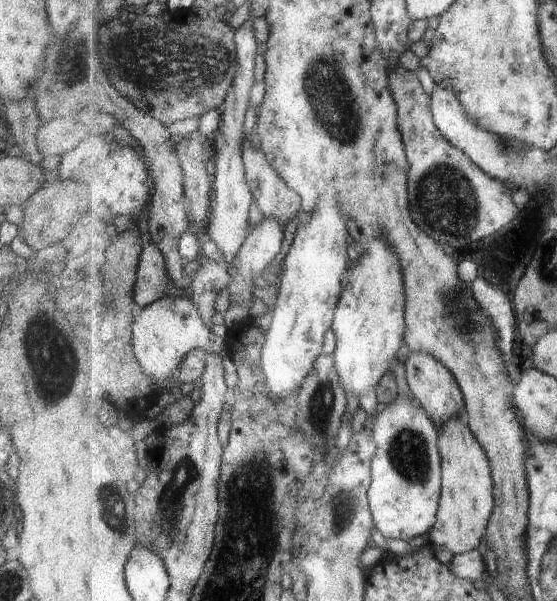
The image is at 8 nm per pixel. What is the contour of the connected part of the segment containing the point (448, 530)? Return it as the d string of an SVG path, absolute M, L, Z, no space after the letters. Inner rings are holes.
M467 412L453 417L440 430L440 451L444 459L444 492L436 527L426 536L436 549L463 554L483 543L491 513L496 509L496 485L488 451L470 426ZM455 495L455 497L453 497Z

